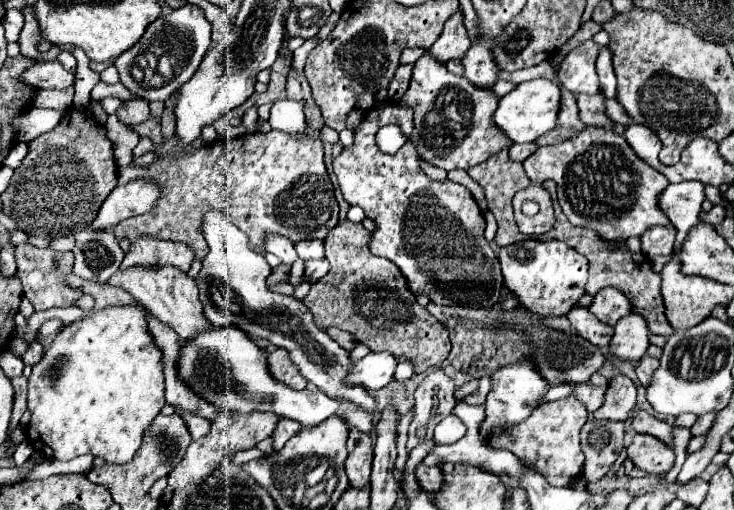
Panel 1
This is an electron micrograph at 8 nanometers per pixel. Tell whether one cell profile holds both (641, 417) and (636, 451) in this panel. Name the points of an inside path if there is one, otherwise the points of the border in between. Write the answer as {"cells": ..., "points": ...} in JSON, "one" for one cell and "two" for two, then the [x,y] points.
{"cells":"two","points":[[636,434],[646,434],[652,436],[654,437],[654,439],[660,440],[663,444],[666,444],[666,447],[669,447],[672,450]]}

